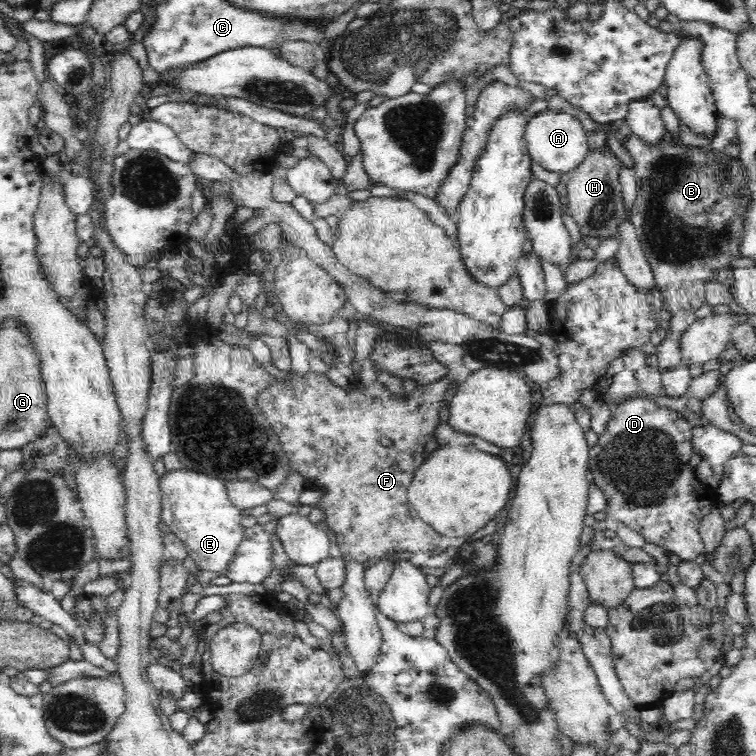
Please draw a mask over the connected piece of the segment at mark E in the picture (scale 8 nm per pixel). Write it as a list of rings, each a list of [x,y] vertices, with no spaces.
[[[188,468],[166,471],[159,480],[162,492],[162,520],[182,541],[196,568],[224,574],[243,537],[242,512],[229,500],[226,485],[220,478]]]

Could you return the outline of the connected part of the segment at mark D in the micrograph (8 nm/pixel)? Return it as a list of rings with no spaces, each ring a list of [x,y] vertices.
[[[640,396],[625,400],[612,409],[606,431],[589,450],[589,479],[594,480],[605,498],[608,498],[608,510],[604,512],[640,532],[646,538],[645,542],[672,550],[682,561],[694,561],[699,554],[704,553],[704,541],[698,527],[718,502],[716,490],[702,483],[696,477],[695,469],[689,465],[694,452],[691,442],[693,428],[682,413],[660,407],[656,402]]]

